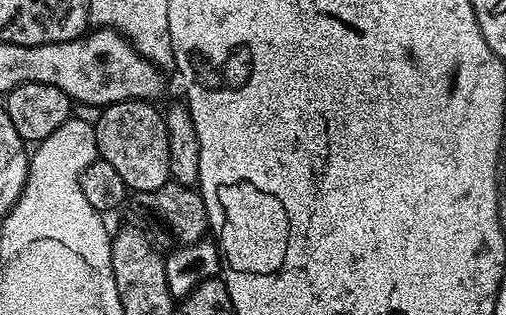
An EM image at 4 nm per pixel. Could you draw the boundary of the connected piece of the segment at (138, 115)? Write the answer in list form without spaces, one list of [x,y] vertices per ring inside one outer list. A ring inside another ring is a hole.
[[[146,100],[113,102],[94,122],[99,159],[116,168],[130,192],[152,192],[171,181],[166,119],[163,111],[154,106]]]

